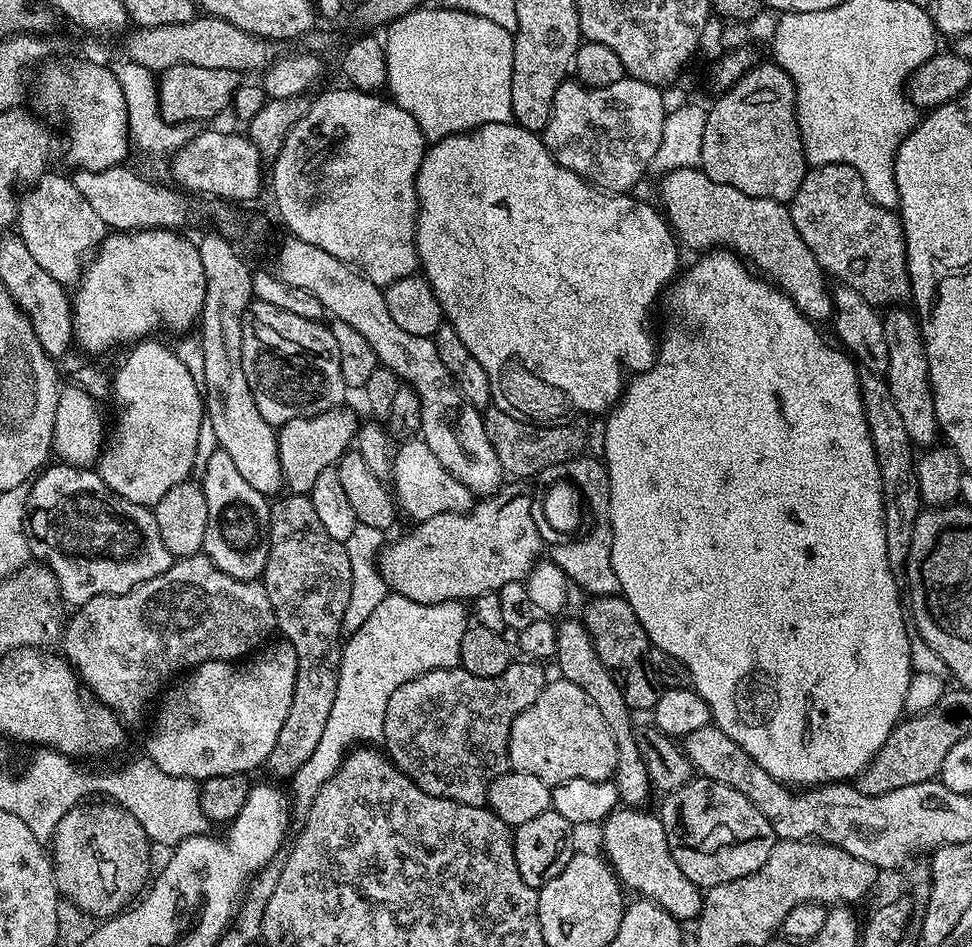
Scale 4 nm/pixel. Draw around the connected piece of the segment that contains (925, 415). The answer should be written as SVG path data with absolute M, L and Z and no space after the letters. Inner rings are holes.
M892 306L883 313L888 365L882 376L888 382L890 398L894 398L894 406L898 409L902 423L906 426L906 434L910 434L913 445L932 446L938 440L938 425L934 414L932 387L928 381L928 359L917 317L906 309L904 306Z

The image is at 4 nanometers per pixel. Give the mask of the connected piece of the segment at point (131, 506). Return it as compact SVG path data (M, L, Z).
M52 462L31 481L28 488L26 531L31 555L54 574L65 605L79 606L99 595L126 595L139 584L162 575L174 557L162 542L162 530L155 511L147 504L135 504L110 490L92 468L75 468L73 464Z

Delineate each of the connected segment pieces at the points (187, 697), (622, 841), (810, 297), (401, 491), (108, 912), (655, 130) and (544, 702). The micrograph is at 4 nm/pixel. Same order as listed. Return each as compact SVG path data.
M283 638L277 641L277 644L269 643L251 658L241 659L237 664L230 660L206 661L177 679L159 697L160 709L156 712L152 733L148 736L147 759L153 760L158 770L166 770L166 774L185 776L197 782L235 772L248 774L251 768L260 768L273 749L278 730L290 711L295 672L298 670L294 646Z
M620 806L599 825L600 840L608 851L607 863L617 881L629 893L636 892L632 894L652 900L678 921L695 921L702 910L704 892L694 882L690 882L690 878L686 878L682 870L678 870L678 862L674 862L674 854L670 854L666 830L659 815L652 813L651 816L644 811L648 810Z
M679 168L661 177L660 196L665 219L684 245L704 252L715 246L734 251L798 306L815 324L833 317L826 274L794 225L791 209L780 200L754 198L734 186L715 183L699 168Z
M423 438L403 441L395 449L390 480L394 485L394 496L403 515L405 512L406 515L413 516L413 521L416 522L434 518L434 514L467 512L474 503L473 493L469 492L465 484L458 482L458 478L454 478L454 474L446 470L446 466L442 466L434 450L426 446Z
M85 802L69 810L51 838L56 889L67 903L69 900L88 916L119 916L149 883L148 848L148 835L138 826L134 814L111 802Z
M566 78L558 86L558 90L554 90L554 106L550 106L550 122L546 122L542 139L544 145L550 150L550 154L558 161L566 170L570 170L574 174L578 174L587 184L592 184L595 188L600 188L603 192L609 194L628 194L633 191L632 187L639 182L644 176L644 171L649 167L653 167L656 155L658 154L658 146L662 142L662 126L666 113L662 106L661 89L655 84L647 84L641 80L633 80L625 78L614 82L610 86L602 86L601 88L589 88L587 84L581 84L575 78Z
M563 678L555 679L549 679L542 694L514 718L508 739L509 765L515 771L542 778L550 786L570 778L612 780L616 775L618 750L610 726L598 714L598 706L588 701L582 686L574 686L574 682Z

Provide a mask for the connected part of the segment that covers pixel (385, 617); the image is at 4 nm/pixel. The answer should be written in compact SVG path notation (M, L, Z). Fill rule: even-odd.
M388 594L385 600L375 607L370 618L343 641L334 706L331 707L330 716L326 726L323 727L322 738L319 739L314 754L306 759L305 769L316 768L319 764L335 766L344 761L346 753L353 746L372 746L383 741L386 702L390 694L394 694L398 686L432 672L435 668L455 668L459 665L462 634L470 623L470 617L464 613L464 608L465 605L459 600L423 604L395 594Z

